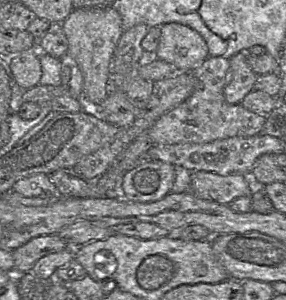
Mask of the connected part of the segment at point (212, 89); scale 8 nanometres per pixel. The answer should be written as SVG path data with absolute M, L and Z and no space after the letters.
M209 56L199 67L188 72L191 72L196 78L197 88L189 98L159 117L148 129L146 133L153 144L203 144L219 139L231 137L250 137L261 133L265 125L267 115L256 114L247 110L241 104L229 104L225 100L224 88L228 83L228 76L230 75L229 59Z

